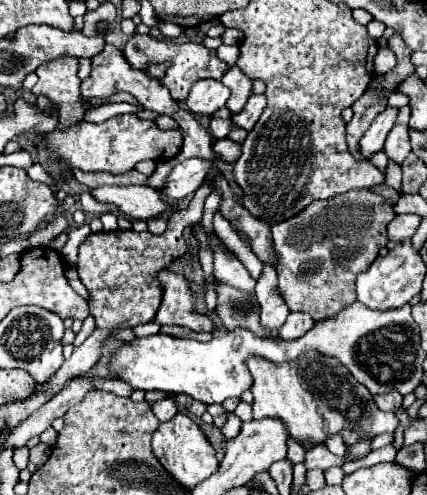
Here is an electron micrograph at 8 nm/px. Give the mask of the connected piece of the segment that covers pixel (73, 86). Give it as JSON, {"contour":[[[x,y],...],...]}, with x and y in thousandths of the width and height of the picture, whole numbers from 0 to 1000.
{"contour":[[[141,111],[141,119],[122,119],[103,131],[94,131],[84,139],[89,147],[89,168],[75,176],[75,188],[80,192],[108,192],[122,208],[131,208],[131,216],[141,216],[141,257],[131,261],[145,261],[145,257],[169,257],[169,253],[183,253],[197,244],[197,216],[192,216],[192,200],[187,200],[187,160],[178,152],[178,139],[183,139],[183,119],[178,115],[164,115],[164,111]]]}

